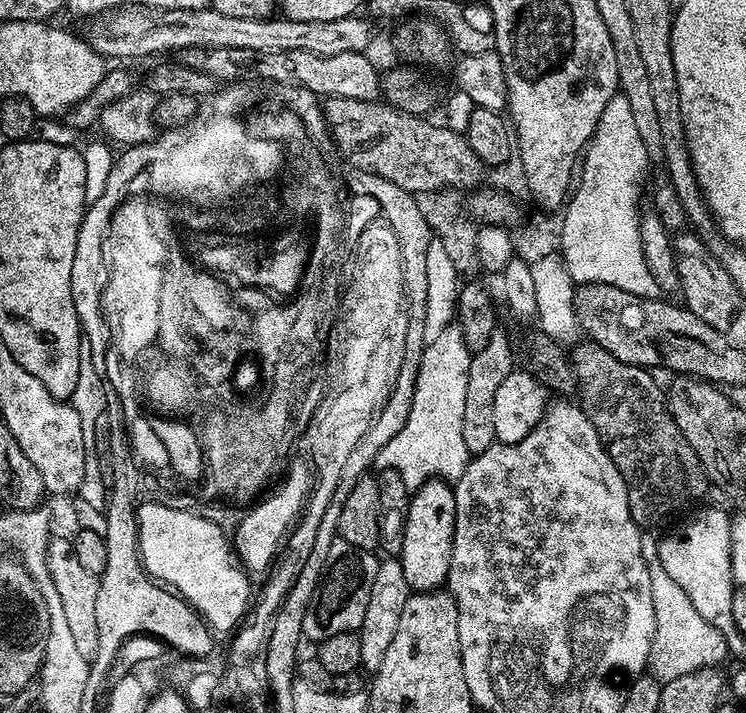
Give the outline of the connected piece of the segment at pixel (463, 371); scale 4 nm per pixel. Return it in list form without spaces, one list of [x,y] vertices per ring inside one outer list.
[[[449,323],[431,339],[420,356],[420,365],[417,366],[416,372],[414,371],[412,405],[408,416],[404,419],[403,426],[376,455],[375,467],[380,470],[392,468],[400,475],[402,482],[406,482],[409,490],[419,488],[427,478],[443,478],[449,482],[459,480],[470,459],[466,441],[462,439],[462,410],[466,404],[466,378],[470,372],[473,353],[468,351],[459,323]]]

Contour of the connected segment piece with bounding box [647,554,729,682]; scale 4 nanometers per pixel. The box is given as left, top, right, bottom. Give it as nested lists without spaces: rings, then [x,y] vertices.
[[[656,554],[647,557],[650,570],[650,588],[654,590],[654,614],[656,629],[652,643],[650,668],[656,678],[662,682],[682,678],[682,674],[690,674],[699,668],[719,665],[723,656],[729,655],[728,644],[722,634],[710,622],[702,618],[695,610],[690,598],[682,586],[666,574],[662,562]]]

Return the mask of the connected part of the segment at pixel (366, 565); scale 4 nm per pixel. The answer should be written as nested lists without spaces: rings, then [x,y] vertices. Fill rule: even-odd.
[[[339,538],[330,542],[320,577],[304,611],[302,636],[305,641],[319,642],[334,638],[334,634],[360,631],[362,618],[366,618],[366,605],[370,602],[370,589],[374,586],[374,578],[378,578],[380,560],[376,555],[371,548],[354,546]]]

